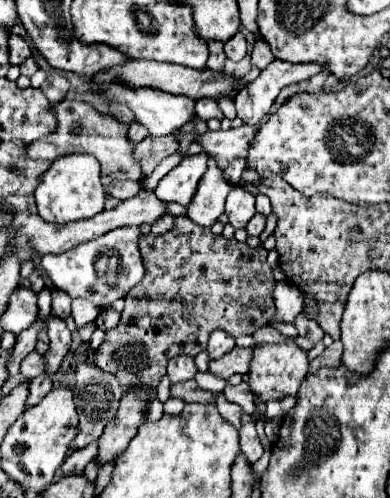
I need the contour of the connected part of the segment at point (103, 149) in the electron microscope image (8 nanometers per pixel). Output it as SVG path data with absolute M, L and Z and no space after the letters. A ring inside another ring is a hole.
M64 99L62 103L58 103L54 107L54 115L58 119L58 131L36 141L34 145L30 145L26 149L26 153L30 157L40 157L40 159L48 159L54 161L58 157L64 155L92 155L100 161L100 177L104 181L104 185L110 185L112 181L124 181L124 179L132 179L132 181L140 181L142 179L142 169L140 163L134 159L134 149L136 145L128 141L128 127L124 123L112 121L110 115L102 115L98 113L94 107L90 107L84 101L70 101ZM80 123L82 131L80 133L72 133L72 125Z

